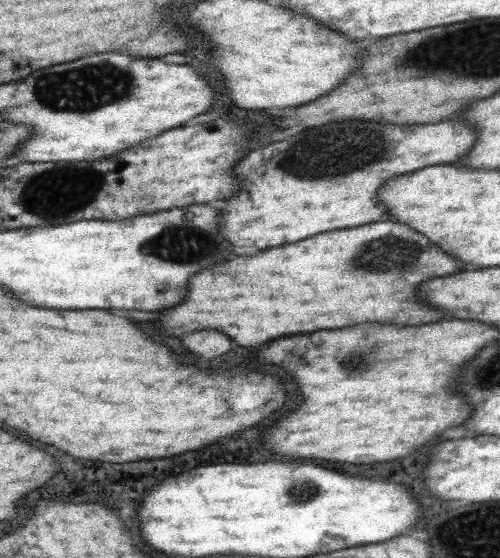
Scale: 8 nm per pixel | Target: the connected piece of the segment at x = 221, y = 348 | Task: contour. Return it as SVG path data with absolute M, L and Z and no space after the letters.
M201 330L201 332L193 332L187 338L181 340L183 348L187 348L191 354L203 358L203 360L211 360L227 350L231 350L231 340L217 332L217 330Z

